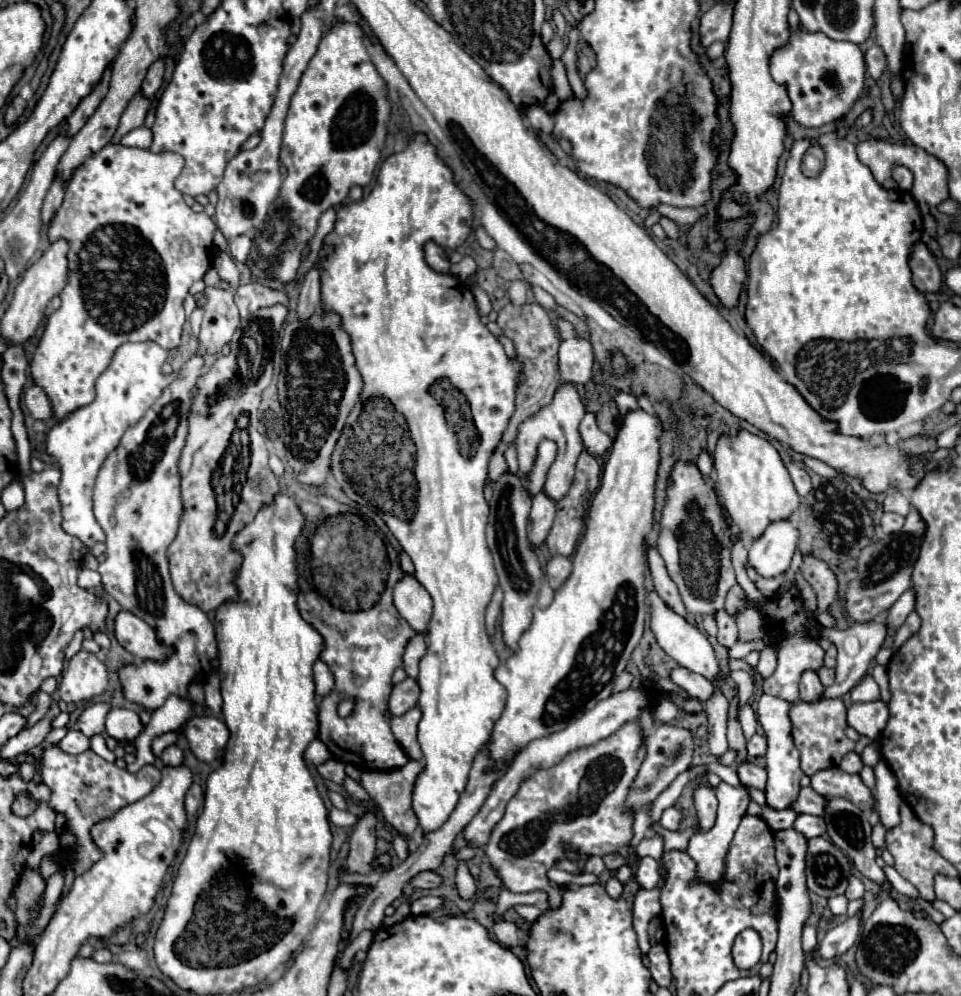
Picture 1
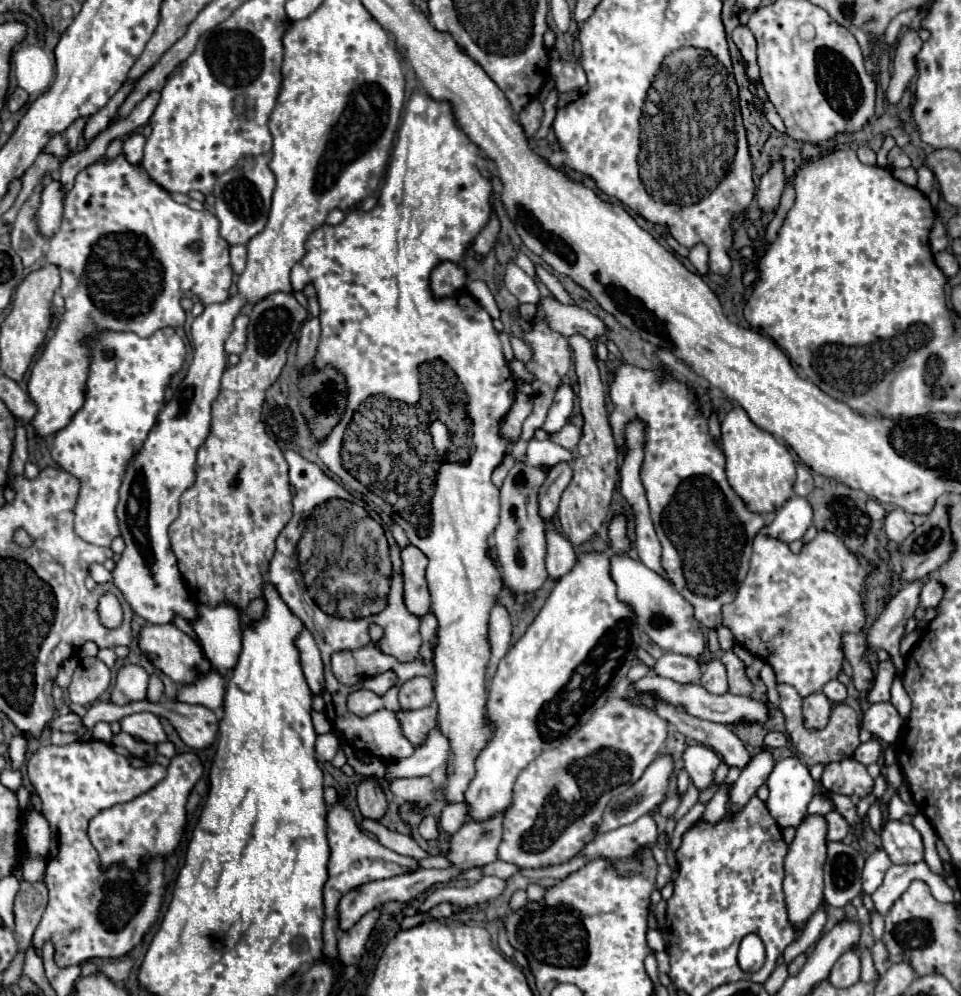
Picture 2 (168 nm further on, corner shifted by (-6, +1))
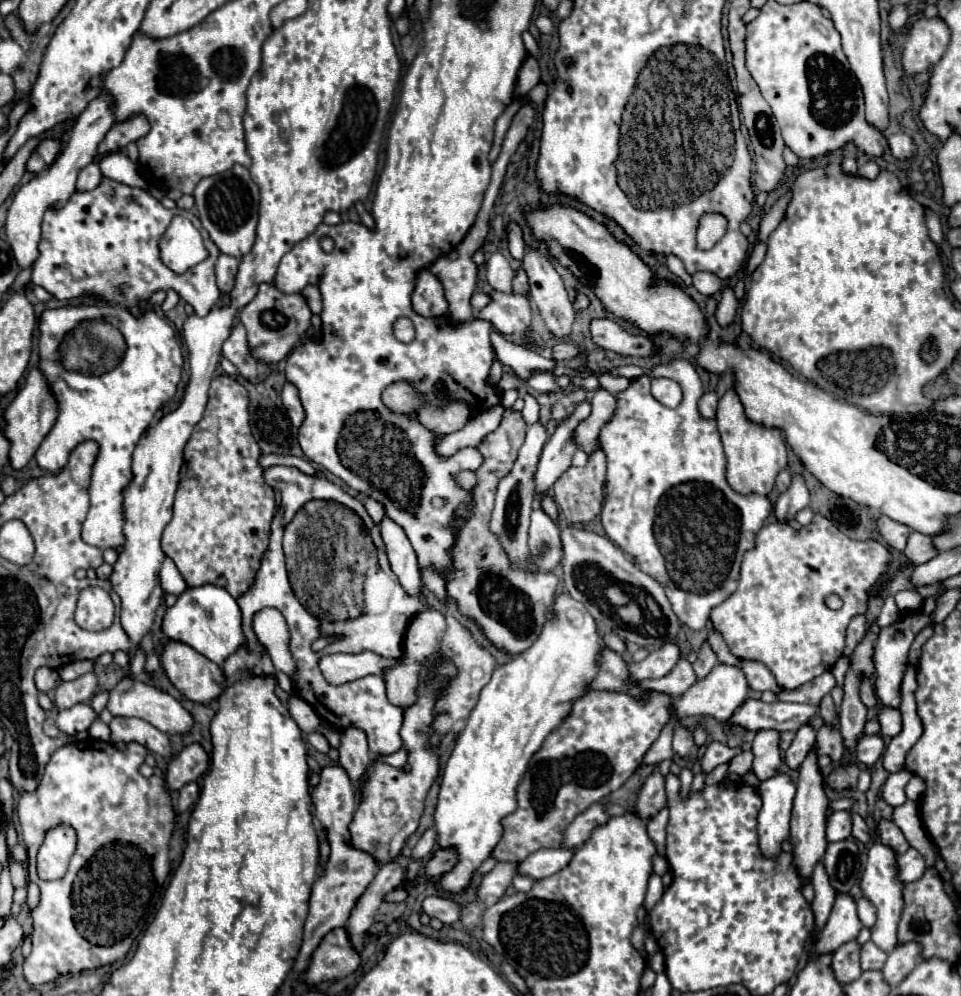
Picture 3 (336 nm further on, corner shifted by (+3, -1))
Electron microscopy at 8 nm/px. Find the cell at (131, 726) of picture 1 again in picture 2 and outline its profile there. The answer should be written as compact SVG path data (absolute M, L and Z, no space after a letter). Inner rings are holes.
M138 712L138 714L124 716L120 724L122 724L122 730L128 732L134 740L142 740L148 744L158 744L168 740L160 724L160 718L152 712Z

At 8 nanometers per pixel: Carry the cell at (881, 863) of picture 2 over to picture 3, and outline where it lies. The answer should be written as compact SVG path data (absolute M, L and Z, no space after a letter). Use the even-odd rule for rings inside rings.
M873 842L867 852L867 864L865 864L863 878L861 878L861 892L877 908L877 922L871 928L871 940L883 952L891 952L897 946L897 922L899 922L899 916L903 910L903 896L901 896L903 884L895 880L895 872L897 872L895 852L887 846L883 846L881 842Z

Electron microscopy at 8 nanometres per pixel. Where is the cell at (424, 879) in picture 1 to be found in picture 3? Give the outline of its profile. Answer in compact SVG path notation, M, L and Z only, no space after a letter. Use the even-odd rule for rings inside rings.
M329 766L321 772L321 782L311 794L313 806L315 806L315 818L319 820L321 828L325 830L325 838L329 842L331 854L327 864L321 868L317 882L311 890L311 902L309 902L309 916L305 922L305 936L301 952L295 960L293 972L299 976L307 966L311 964L311 954L317 950L319 942L337 926L345 926L357 898L365 892L365 888L373 882L375 872L381 868L381 862L371 858L371 854L357 850L351 846L351 834L349 824L355 814L355 790L347 776L347 772L341 766Z

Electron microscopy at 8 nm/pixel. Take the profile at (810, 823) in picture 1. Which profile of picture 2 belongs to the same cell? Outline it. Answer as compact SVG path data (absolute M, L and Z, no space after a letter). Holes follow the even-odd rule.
M830 812L826 814L826 820L828 820L828 840L844 840L850 832L850 824L846 822L846 818L840 814L840 812Z

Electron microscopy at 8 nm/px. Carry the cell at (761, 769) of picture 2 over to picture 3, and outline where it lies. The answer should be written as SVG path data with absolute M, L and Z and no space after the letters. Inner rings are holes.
M761 730L753 740L753 768L751 772L759 780L767 780L779 772L781 754L779 754L779 732Z

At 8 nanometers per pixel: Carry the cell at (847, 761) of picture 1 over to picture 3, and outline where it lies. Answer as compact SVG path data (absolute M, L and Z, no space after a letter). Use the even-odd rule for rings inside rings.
M879 734L863 736L857 742L857 760L863 762L865 766L873 766L881 758L883 750L885 750L885 744L883 744L883 738Z

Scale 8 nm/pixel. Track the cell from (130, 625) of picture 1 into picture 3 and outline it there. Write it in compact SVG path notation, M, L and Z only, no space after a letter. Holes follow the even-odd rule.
M169 640L163 646L163 652L159 654L159 660L167 672L167 678L171 680L171 684L189 700L193 702L203 702L209 704L211 700L215 700L221 692L223 692L223 670L211 662L209 658L205 658L203 654L199 654L197 650L193 650L191 646L183 644L183 642L175 642Z

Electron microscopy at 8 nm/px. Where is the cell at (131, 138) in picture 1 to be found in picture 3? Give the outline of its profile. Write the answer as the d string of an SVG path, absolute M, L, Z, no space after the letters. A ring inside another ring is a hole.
M111 152L111 154L103 156L99 166L101 166L101 172L105 178L123 182L131 188L147 188L147 182L143 180L139 166L135 162L131 162L131 158L123 152Z

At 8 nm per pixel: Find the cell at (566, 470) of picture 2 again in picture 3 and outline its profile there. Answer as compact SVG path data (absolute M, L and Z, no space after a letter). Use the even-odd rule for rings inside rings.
M581 402L575 408L575 412L567 420L563 420L563 424L557 426L555 434L545 444L541 460L539 460L539 468L537 468L537 474L535 474L535 492L537 492L539 498L571 466L571 458L577 450L577 444L571 440L571 432L583 418L589 416L589 412L591 412L591 404Z

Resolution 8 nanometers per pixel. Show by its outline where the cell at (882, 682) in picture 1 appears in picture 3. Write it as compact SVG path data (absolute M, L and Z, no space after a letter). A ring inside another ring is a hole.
M881 516L877 520L877 528L879 528L879 534L883 536L883 540L887 542L887 546L891 550L897 550L897 552L905 550L905 544L907 544L907 538L909 538L909 532L911 532L909 526L899 524L899 522L895 522L887 516Z

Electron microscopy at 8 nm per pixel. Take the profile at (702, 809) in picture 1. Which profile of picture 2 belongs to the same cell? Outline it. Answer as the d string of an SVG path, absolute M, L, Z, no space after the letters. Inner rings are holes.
M694 744L684 750L682 758L684 758L684 766L692 782L696 784L696 788L706 790L712 784L714 770L720 764L720 758L716 756L716 752L704 744Z

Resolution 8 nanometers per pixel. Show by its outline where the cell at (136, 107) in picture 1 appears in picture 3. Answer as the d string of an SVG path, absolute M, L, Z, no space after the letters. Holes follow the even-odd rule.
M91 162L87 164L81 172L79 172L79 180L77 180L77 190L93 190L99 180L101 180L101 170L99 170L99 164L97 162Z

